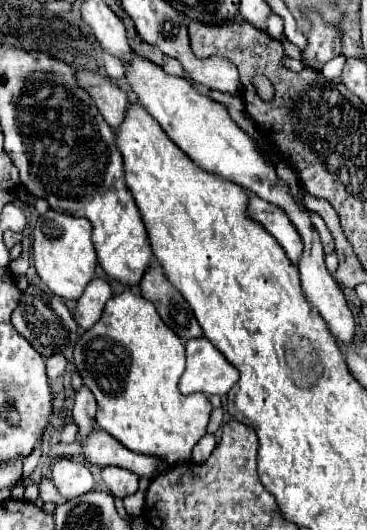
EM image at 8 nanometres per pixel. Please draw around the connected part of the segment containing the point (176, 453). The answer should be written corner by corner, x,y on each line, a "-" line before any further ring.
134,292
112,296
98,324
80,336
74,348
74,364
84,384
96,396
96,426
112,434
128,450
162,458
170,466
190,460
194,444
206,434
212,404
204,394
182,394
178,390
178,380
186,364
184,342
160,320
152,302

